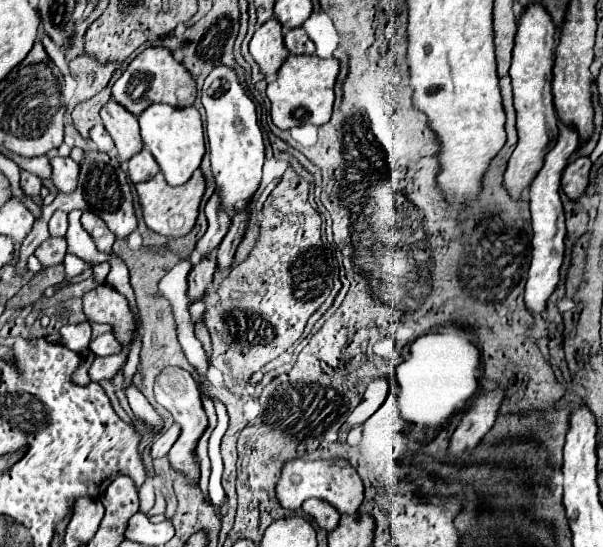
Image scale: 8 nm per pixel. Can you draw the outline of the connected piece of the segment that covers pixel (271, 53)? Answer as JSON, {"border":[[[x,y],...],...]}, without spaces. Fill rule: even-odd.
{"border":[[[272,17],[268,19],[252,37],[250,41],[250,55],[258,63],[260,73],[266,77],[268,83],[276,79],[278,69],[290,55],[290,51],[284,45],[282,25]]]}

